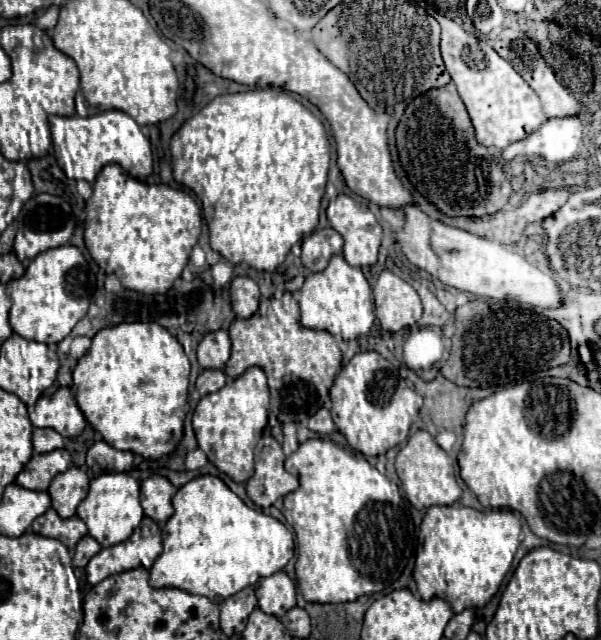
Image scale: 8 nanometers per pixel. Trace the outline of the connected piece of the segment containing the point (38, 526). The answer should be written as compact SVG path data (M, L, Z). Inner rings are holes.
M48 509L40 517L36 517L36 521L32 523L32 531L44 537L54 537L62 541L70 551L74 551L76 543L88 533L88 527L78 515L62 519L54 509Z

